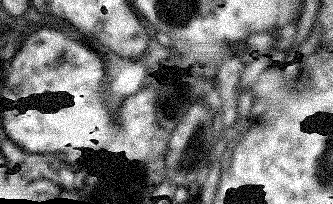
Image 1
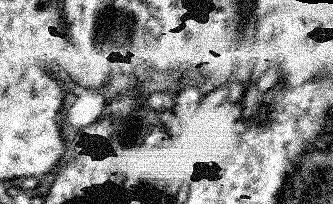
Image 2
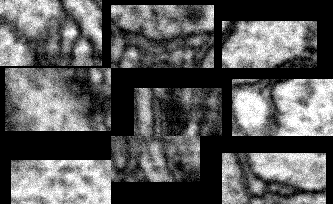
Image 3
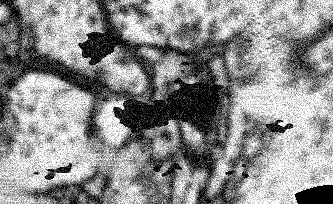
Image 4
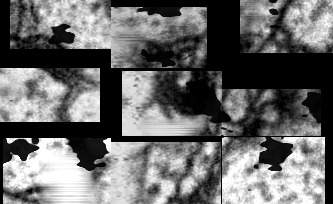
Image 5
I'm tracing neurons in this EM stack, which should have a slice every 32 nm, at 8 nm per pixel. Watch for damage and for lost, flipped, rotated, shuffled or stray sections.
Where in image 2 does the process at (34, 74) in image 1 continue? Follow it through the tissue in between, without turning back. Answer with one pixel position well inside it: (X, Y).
(8, 127)

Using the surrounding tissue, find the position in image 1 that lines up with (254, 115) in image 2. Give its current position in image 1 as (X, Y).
(296, 83)

